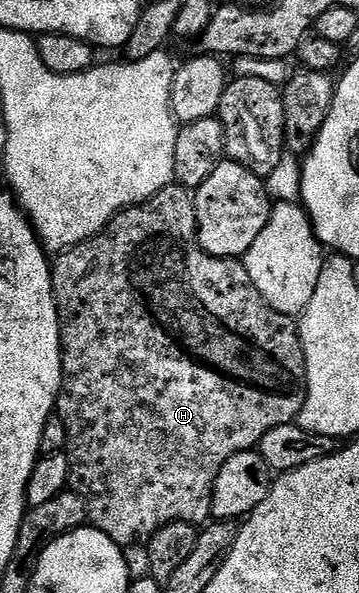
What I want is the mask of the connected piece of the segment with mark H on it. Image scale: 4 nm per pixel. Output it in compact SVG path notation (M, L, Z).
M174 182L165 185L153 198L114 216L96 236L60 252L51 265L55 305L59 311L59 341L63 347L63 385L59 391L57 414L65 422L66 454L69 462L70 491L85 498L87 519L120 548L146 545L161 526L169 522L189 522L203 526L212 519L213 486L221 466L238 452L258 449L261 438L276 426L298 421L307 397L305 350L299 337L298 323L281 314L261 298L253 286L246 263L239 258L210 256L199 245L199 227L195 221L195 198L190 188Z

